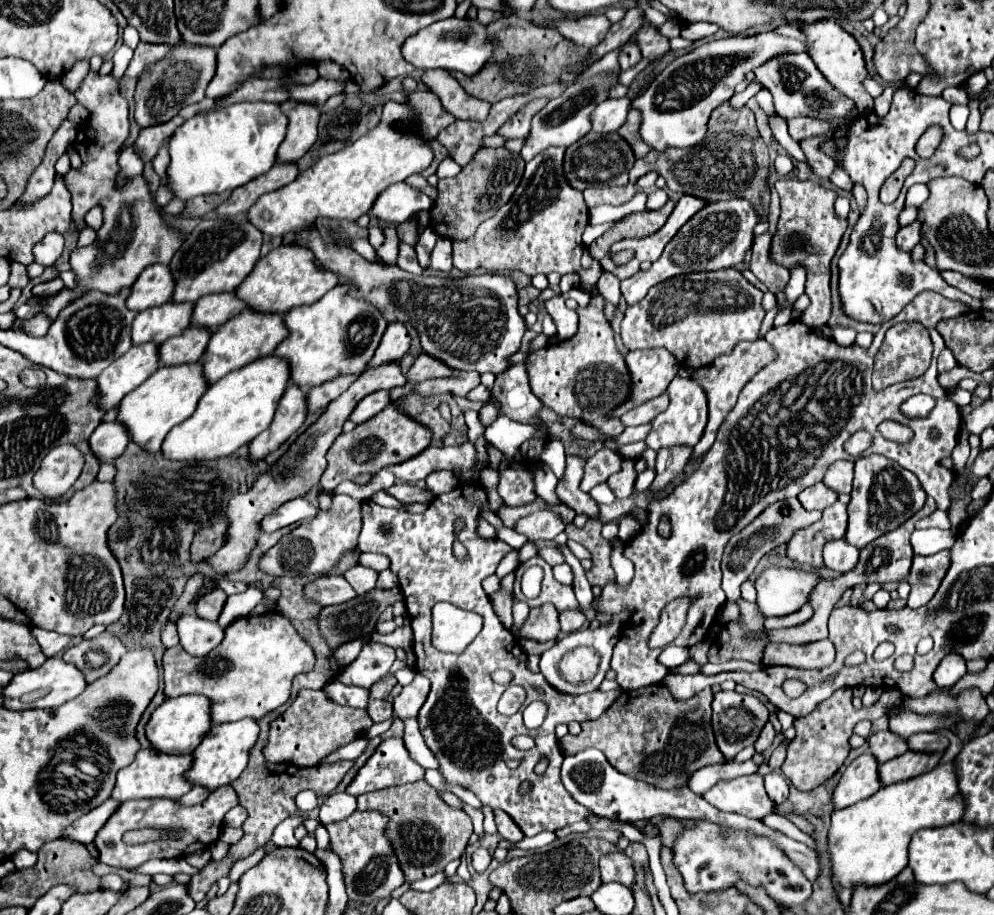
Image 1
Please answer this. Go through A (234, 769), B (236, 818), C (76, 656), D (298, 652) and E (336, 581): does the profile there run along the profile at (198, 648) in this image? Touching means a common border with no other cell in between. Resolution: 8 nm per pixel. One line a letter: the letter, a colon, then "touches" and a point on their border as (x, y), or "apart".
A: apart
B: apart
C: apart
D: touches (206, 654)
E: apart

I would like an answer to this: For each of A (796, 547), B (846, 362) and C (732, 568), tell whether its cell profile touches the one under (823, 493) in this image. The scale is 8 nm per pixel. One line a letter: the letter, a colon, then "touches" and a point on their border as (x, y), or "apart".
A: touches (829, 506)
B: touches (808, 486)
C: touches (806, 508)

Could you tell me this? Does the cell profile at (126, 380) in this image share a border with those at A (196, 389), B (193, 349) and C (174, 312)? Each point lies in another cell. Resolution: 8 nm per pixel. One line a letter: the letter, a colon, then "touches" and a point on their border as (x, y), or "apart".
A: touches (140, 384)
B: touches (158, 355)
C: touches (146, 342)

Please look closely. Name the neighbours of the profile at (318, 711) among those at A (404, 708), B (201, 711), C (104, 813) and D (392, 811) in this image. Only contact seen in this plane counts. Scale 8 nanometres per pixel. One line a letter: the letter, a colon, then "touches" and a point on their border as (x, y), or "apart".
A: apart
B: apart
C: apart
D: apart

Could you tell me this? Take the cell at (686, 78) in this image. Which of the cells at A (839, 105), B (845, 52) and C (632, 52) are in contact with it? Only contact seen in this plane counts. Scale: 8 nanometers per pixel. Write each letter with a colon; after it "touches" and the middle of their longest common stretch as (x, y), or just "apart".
A: touches (779, 55)
B: touches (807, 45)
C: apart

